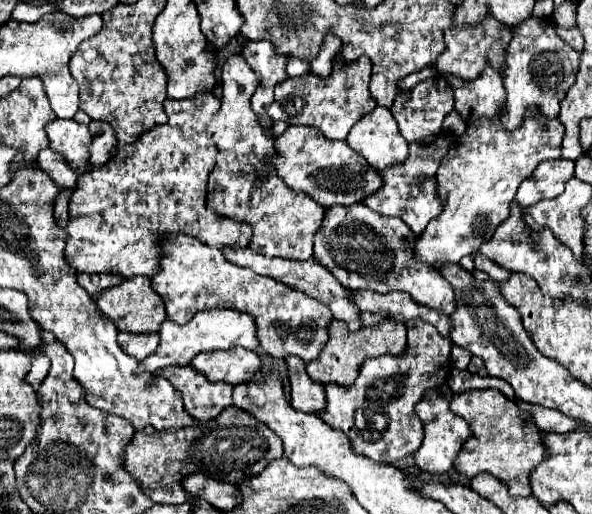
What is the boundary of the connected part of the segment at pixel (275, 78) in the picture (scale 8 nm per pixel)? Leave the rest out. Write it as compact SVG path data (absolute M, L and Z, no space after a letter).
M249 41L249 43L245 43L241 55L249 63L249 67L253 67L253 71L257 71L257 75L261 77L261 83L251 99L251 105L253 105L253 111L257 111L257 115L259 115L259 123L271 135L271 131L269 131L271 119L263 111L263 107L273 101L273 87L287 79L287 71L285 71L287 59L275 55L273 45L269 41Z

